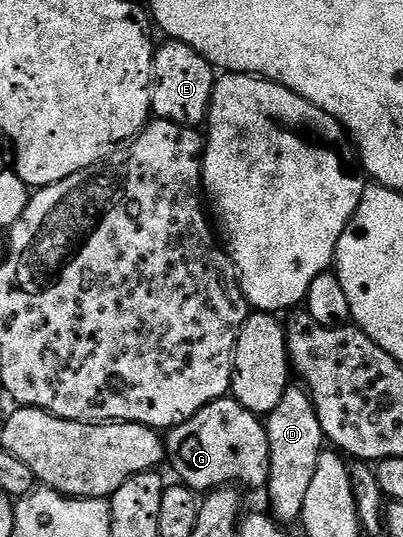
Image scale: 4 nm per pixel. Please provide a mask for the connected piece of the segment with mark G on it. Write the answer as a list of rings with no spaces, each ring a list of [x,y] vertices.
[[[225,398],[210,402],[198,414],[166,432],[166,460],[177,472],[179,483],[197,494],[207,494],[238,482],[263,489],[268,481],[269,456],[258,454],[256,444],[257,415],[237,400]]]

